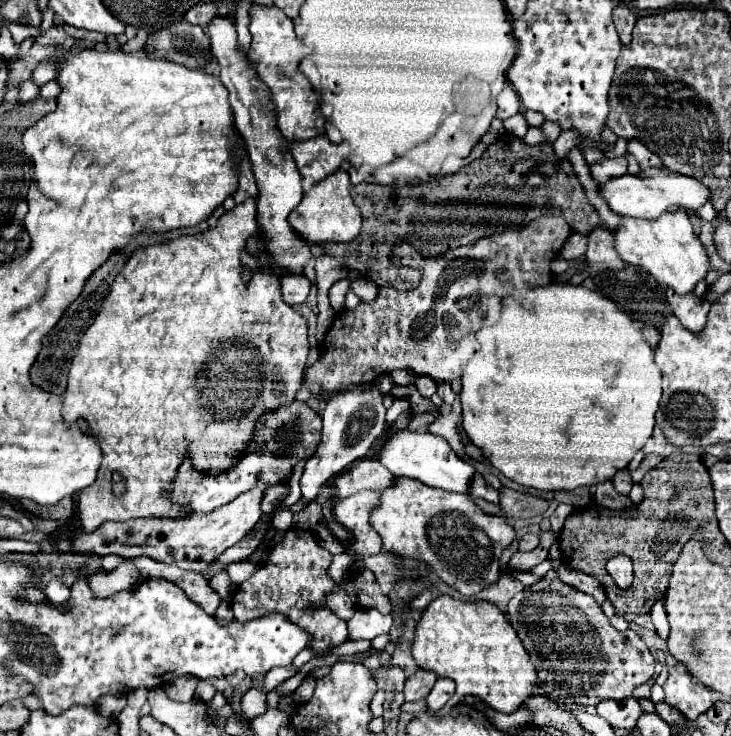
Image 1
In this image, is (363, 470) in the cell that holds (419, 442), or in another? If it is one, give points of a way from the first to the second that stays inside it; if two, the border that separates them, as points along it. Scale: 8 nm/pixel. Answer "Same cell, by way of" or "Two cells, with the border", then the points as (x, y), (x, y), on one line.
Two cells, with the border (379, 460), (380, 463), (382, 463), (382, 465), (384, 465), (386, 469), (389, 469), (394, 475), (396, 475), (397, 478)

